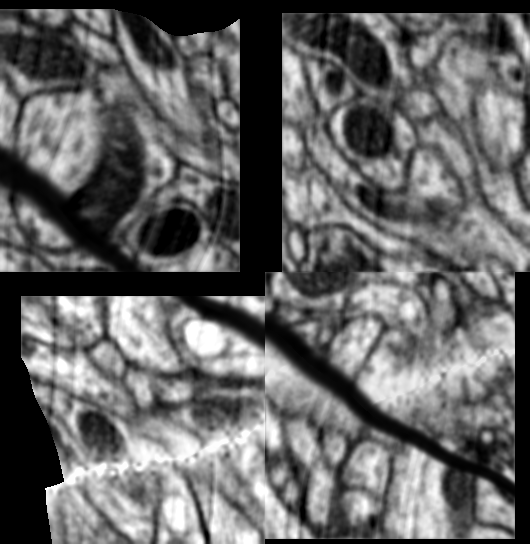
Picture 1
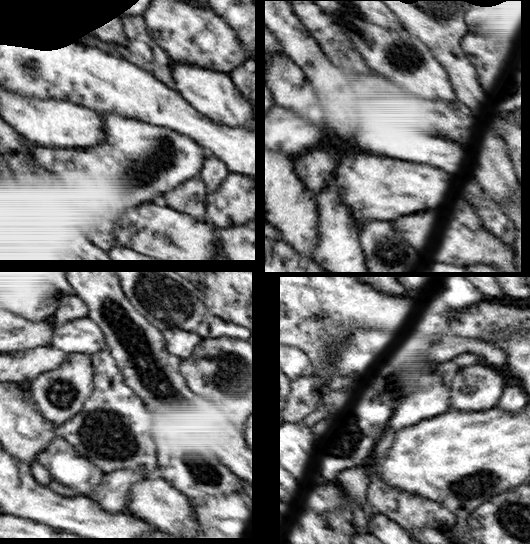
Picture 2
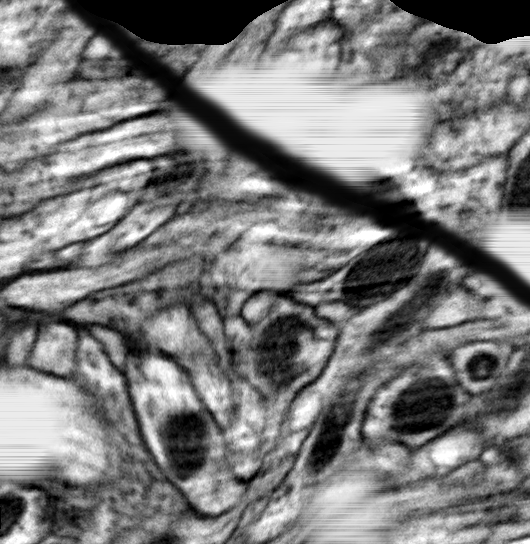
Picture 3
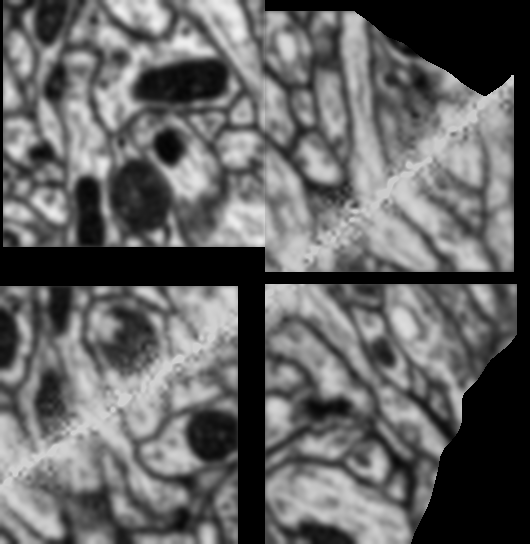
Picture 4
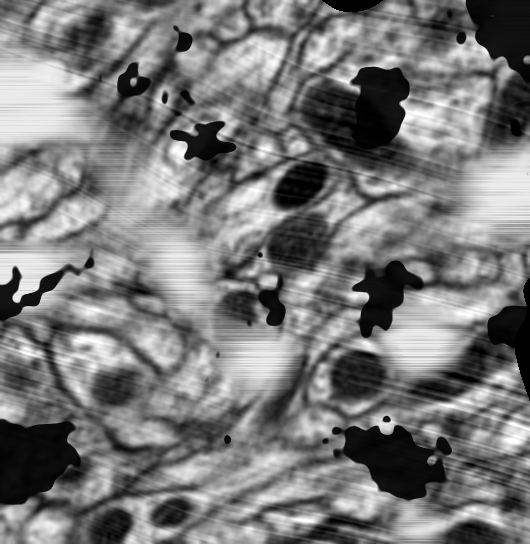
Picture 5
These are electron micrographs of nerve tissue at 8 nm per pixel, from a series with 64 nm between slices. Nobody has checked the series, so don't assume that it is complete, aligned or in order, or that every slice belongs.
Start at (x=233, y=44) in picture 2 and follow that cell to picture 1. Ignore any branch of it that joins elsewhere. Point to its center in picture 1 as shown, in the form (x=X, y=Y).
(x=75, y=304)

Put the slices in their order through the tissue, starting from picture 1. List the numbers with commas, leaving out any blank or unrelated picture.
1, 5, 3, 4, 2

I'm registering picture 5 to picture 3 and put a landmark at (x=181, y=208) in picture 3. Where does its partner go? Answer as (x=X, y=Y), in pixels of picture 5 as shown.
(x=109, y=214)

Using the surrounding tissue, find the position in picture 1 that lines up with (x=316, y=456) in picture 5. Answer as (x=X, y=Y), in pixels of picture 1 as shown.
(x=468, y=175)

